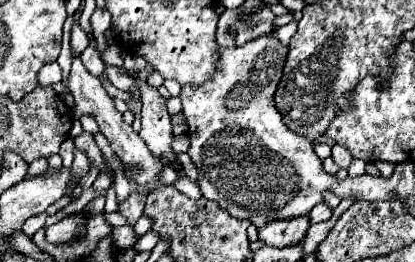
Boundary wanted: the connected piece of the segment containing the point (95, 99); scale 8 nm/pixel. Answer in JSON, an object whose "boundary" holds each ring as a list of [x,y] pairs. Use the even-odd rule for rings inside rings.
{"boundary":[[[73,53],[71,75],[69,75],[67,87],[69,87],[69,91],[71,91],[73,97],[75,97],[75,109],[73,109],[75,117],[79,119],[79,117],[83,117],[83,115],[95,115],[95,119],[97,119],[97,123],[99,123],[99,127],[101,127],[101,133],[109,139],[111,149],[115,151],[115,155],[117,155],[117,157],[123,157],[123,161],[125,161],[127,165],[131,165],[133,169],[139,169],[139,177],[135,177],[135,183],[145,183],[145,185],[149,185],[149,189],[161,187],[161,185],[157,183],[157,175],[159,175],[159,171],[161,171],[163,165],[161,165],[157,159],[153,159],[153,155],[151,155],[151,151],[147,149],[145,141],[133,131],[133,127],[127,125],[127,123],[123,123],[121,113],[119,113],[119,111],[115,109],[115,105],[113,105],[113,99],[111,99],[109,93],[103,89],[101,81],[87,71],[87,67],[83,65],[83,61],[81,61],[81,57],[79,57],[77,53]]]}

